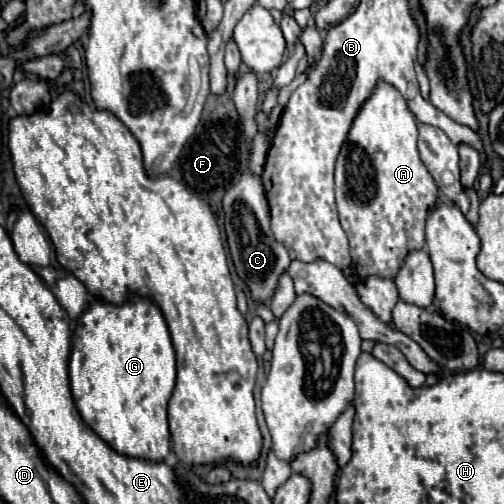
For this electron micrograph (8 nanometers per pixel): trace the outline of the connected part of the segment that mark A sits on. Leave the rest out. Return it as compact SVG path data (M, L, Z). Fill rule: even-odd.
M377 83L375 85L375 91L363 101L363 107L357 111L355 119L353 119L353 125L347 133L347 139L341 147L341 153L337 157L337 165L335 165L335 201L337 201L337 211L339 211L339 219L341 219L341 225L349 237L349 247L351 247L351 269L357 277L369 277L369 275L379 275L379 277L395 277L403 259L407 257L409 251L413 249L421 249L423 243L425 243L425 219L427 219L427 209L435 205L437 201L437 185L431 177L431 173L427 171L425 163L421 161L419 157L419 149L417 149L417 121L415 121L415 115L411 115L411 109L407 107L403 95L399 95L399 91L395 87L391 87L389 83Z

